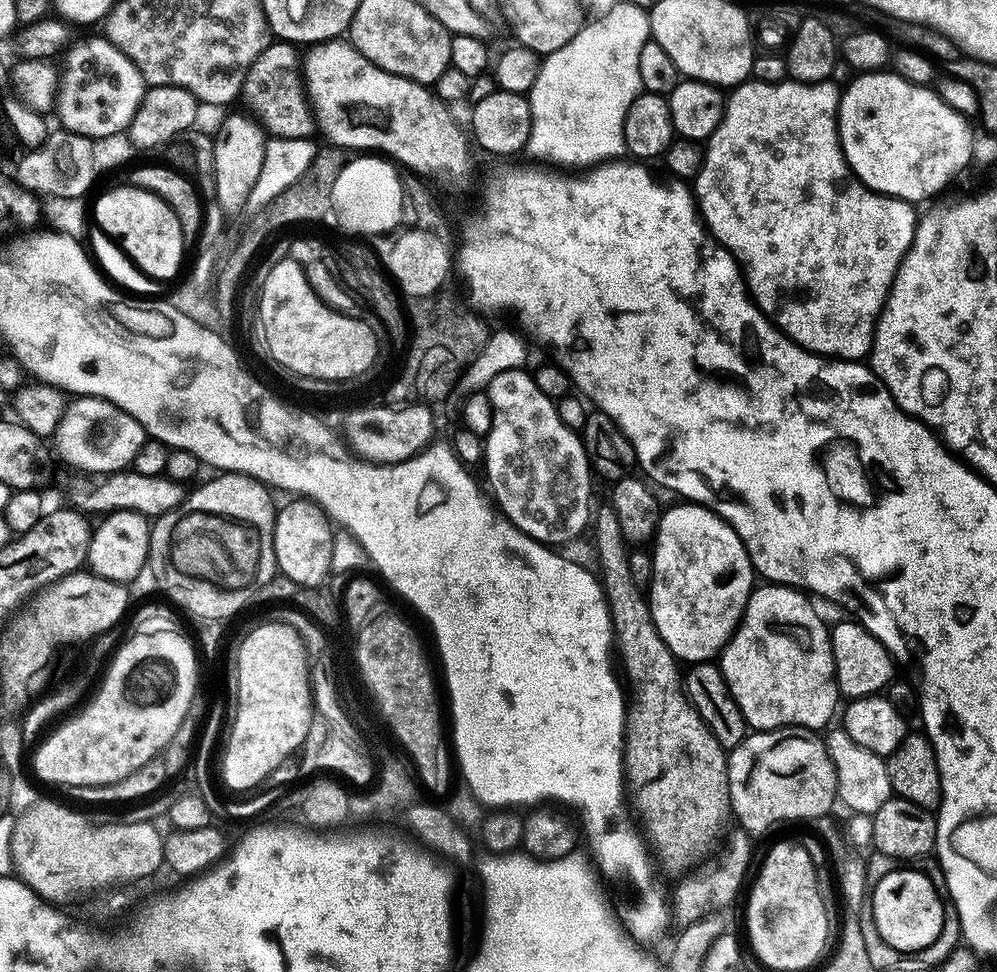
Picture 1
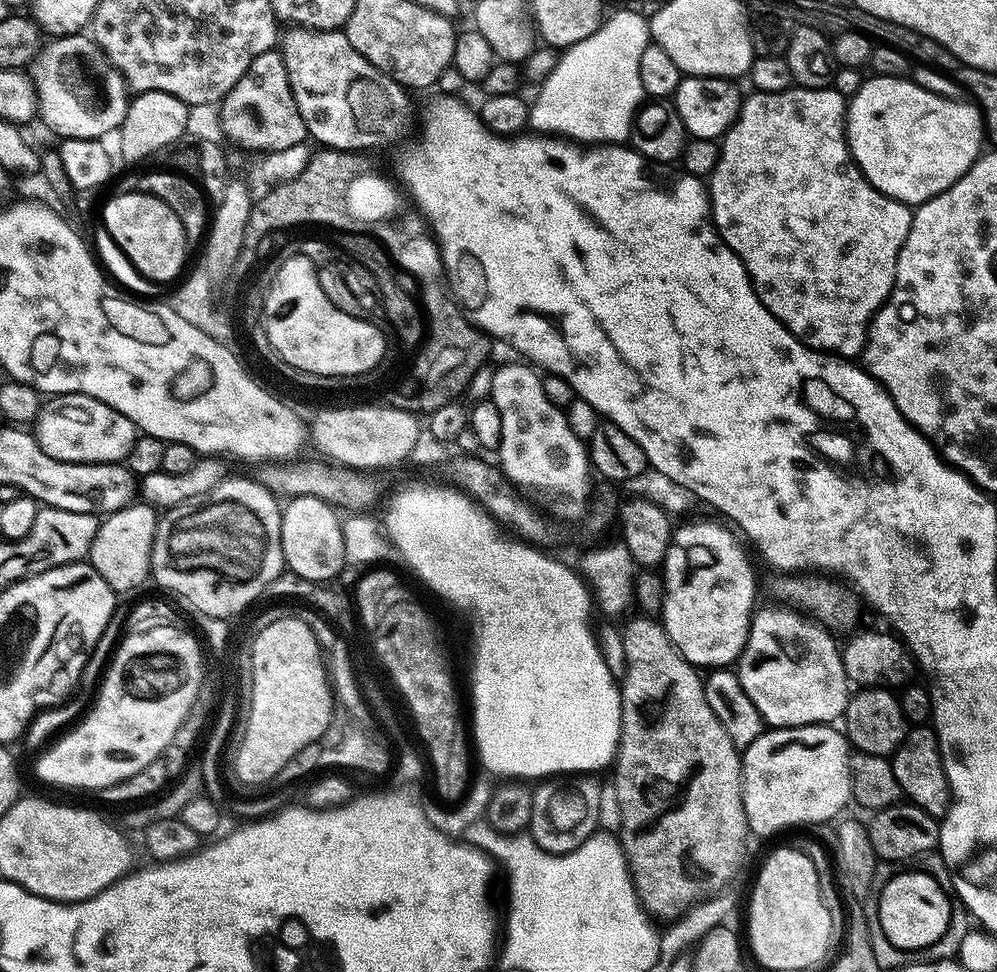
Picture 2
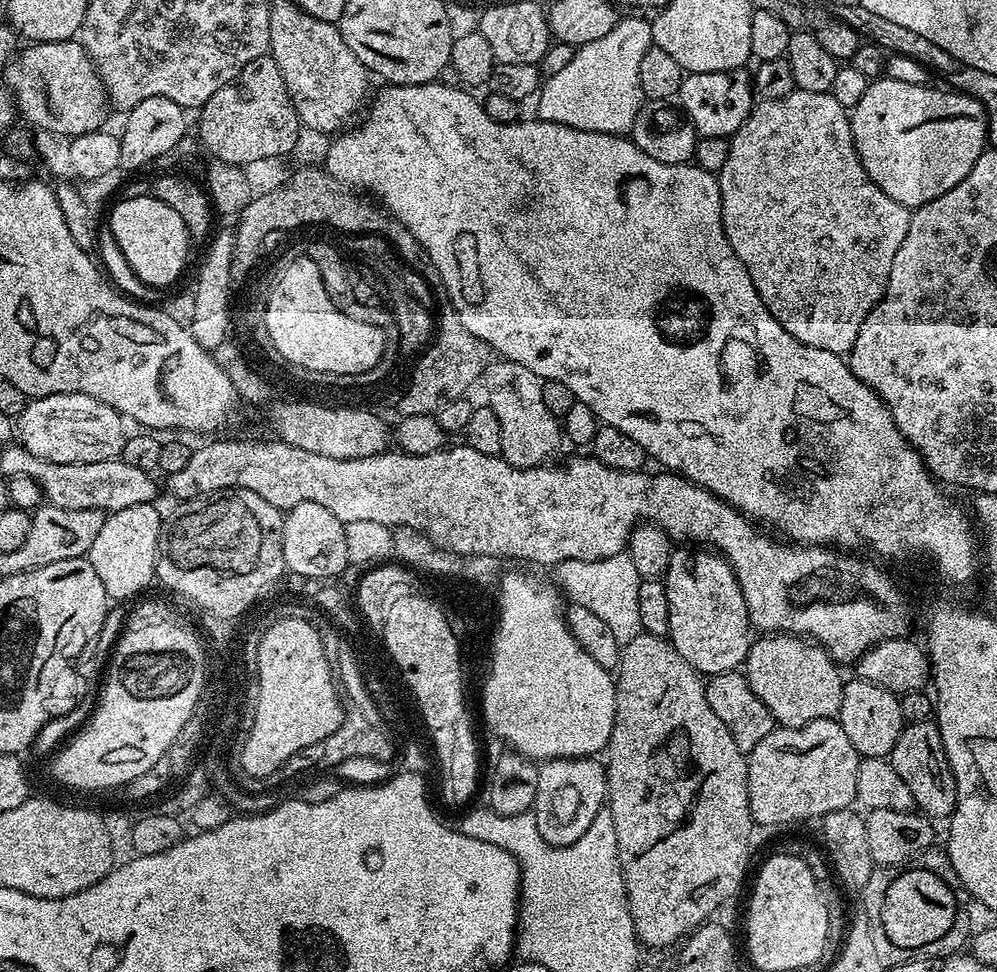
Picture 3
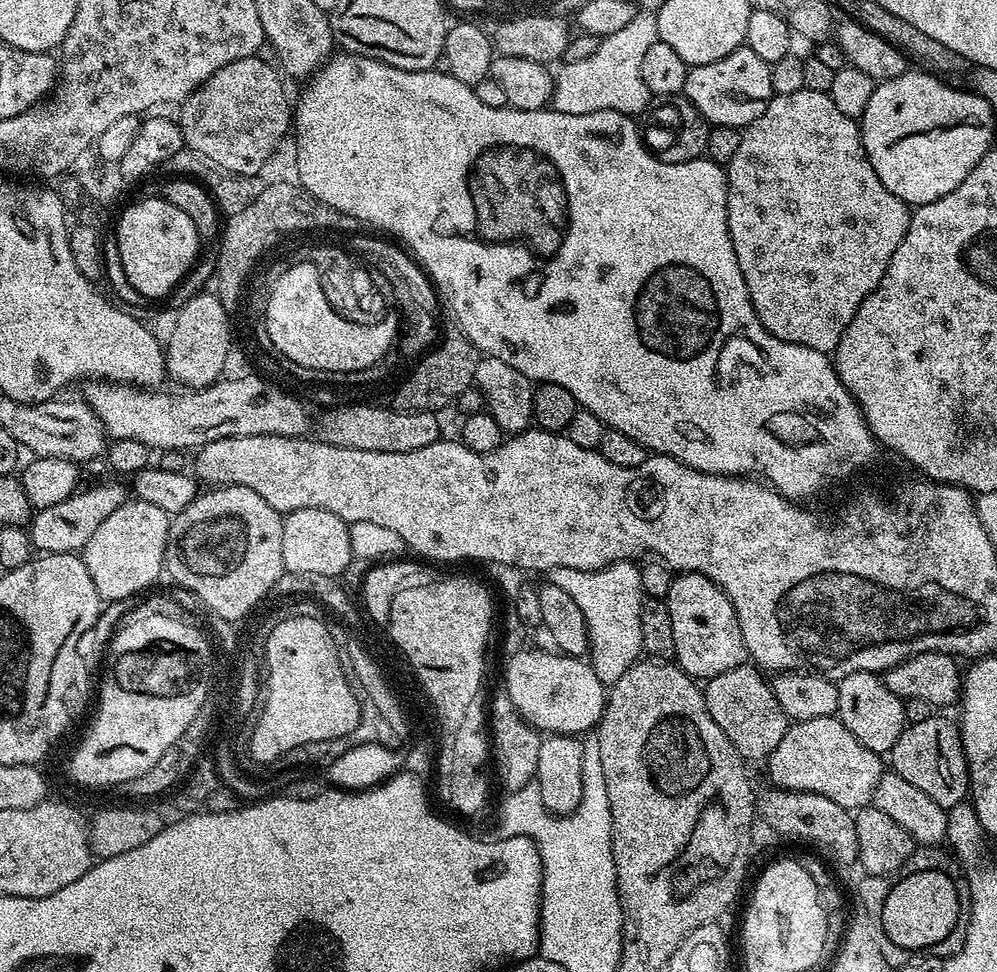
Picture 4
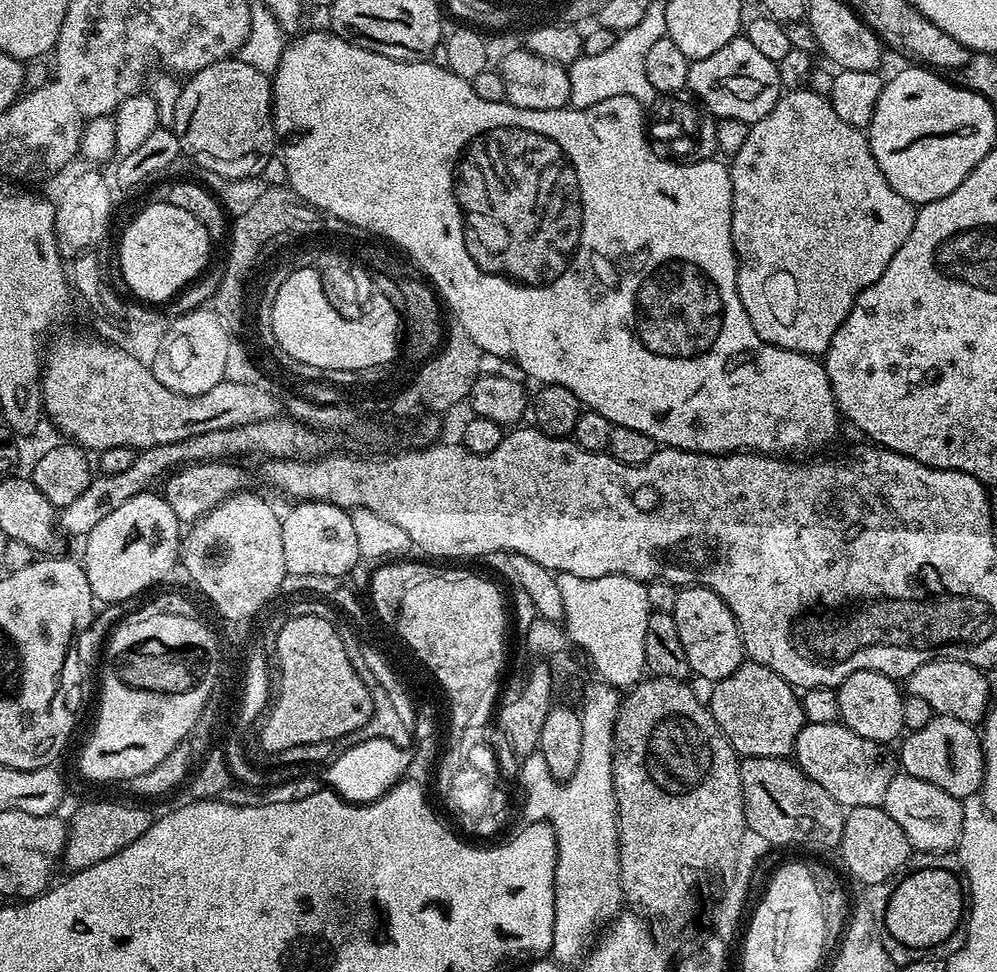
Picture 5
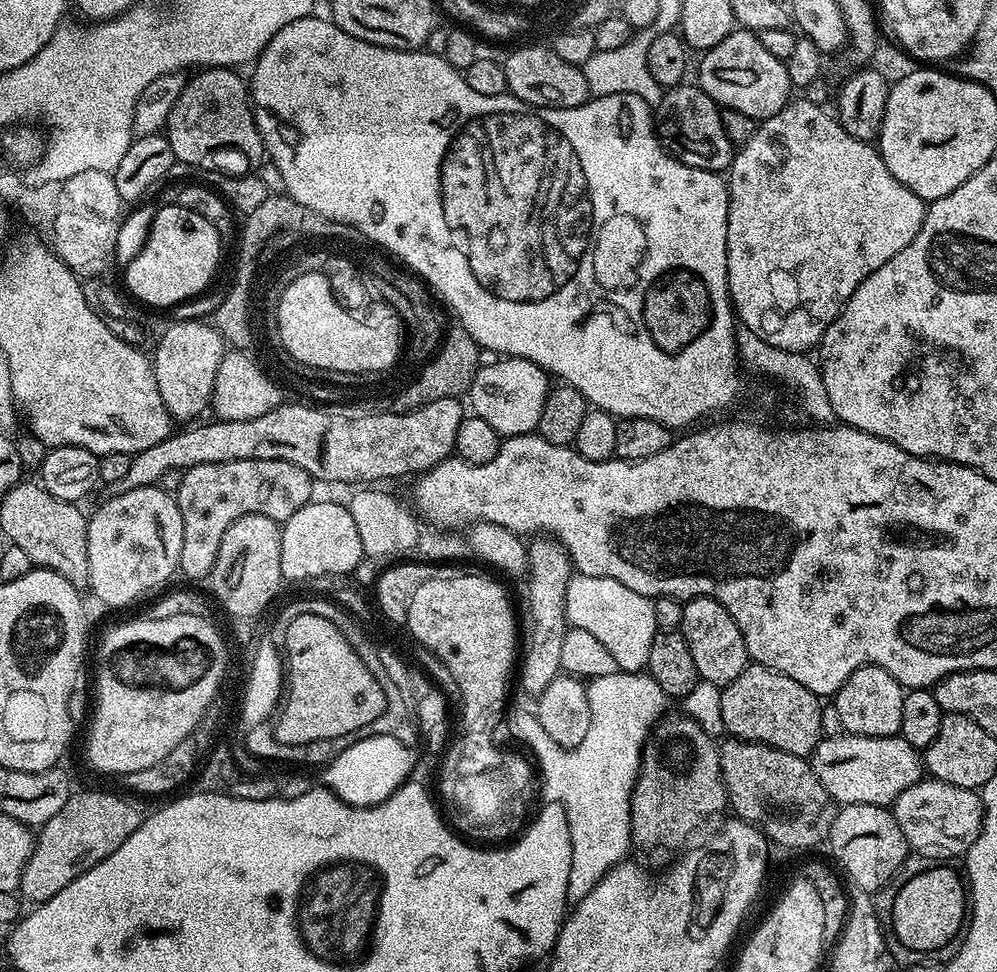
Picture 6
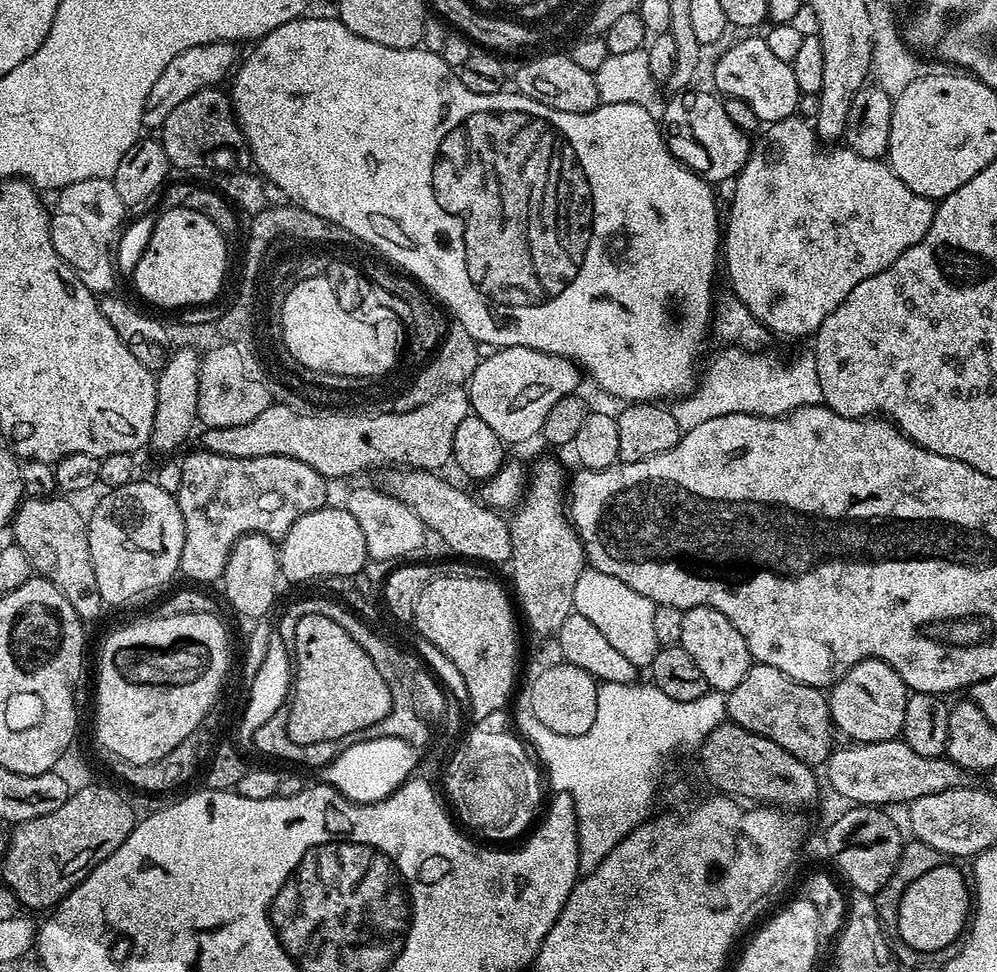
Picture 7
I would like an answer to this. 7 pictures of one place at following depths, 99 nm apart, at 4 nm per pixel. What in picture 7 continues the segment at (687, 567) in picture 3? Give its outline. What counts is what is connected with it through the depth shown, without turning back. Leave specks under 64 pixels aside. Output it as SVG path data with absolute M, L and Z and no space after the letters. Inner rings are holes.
M694 606L684 609L682 614L682 638L680 647L694 658L698 670L706 678L709 689L725 694L734 690L742 678L746 678L746 670L750 670L754 663L750 650L746 646L746 638L738 634L734 622L726 618L726 614L718 614L710 606Z

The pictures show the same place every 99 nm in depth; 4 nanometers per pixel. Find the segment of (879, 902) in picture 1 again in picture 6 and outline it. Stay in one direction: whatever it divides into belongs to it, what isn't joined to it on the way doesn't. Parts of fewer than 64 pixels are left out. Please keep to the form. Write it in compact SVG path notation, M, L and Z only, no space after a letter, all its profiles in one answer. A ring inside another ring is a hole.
M944 866L932 867L936 868L928 868L912 876L896 888L890 925L910 950L927 953L961 935L966 924L966 884L961 873L959 876L952 868L940 868Z

